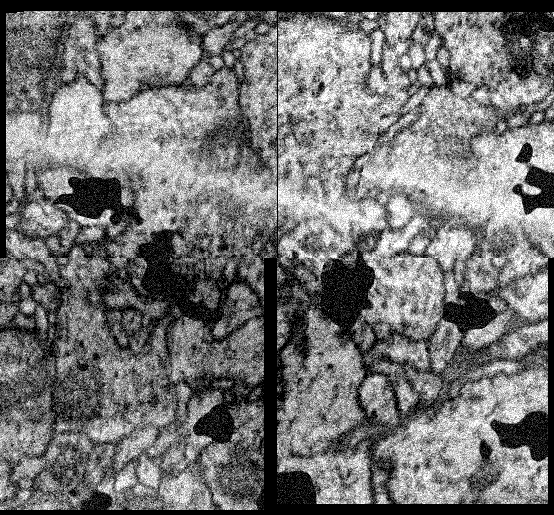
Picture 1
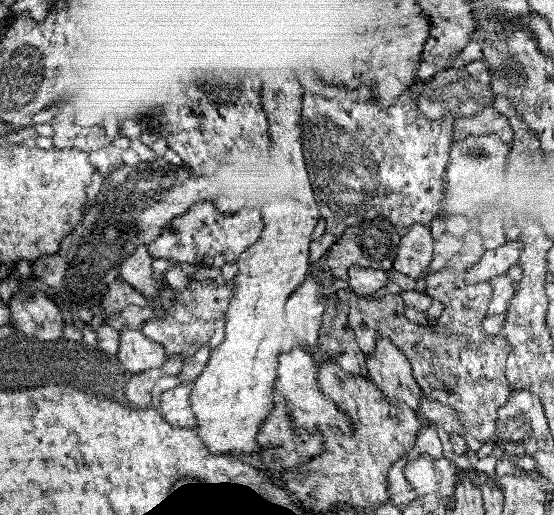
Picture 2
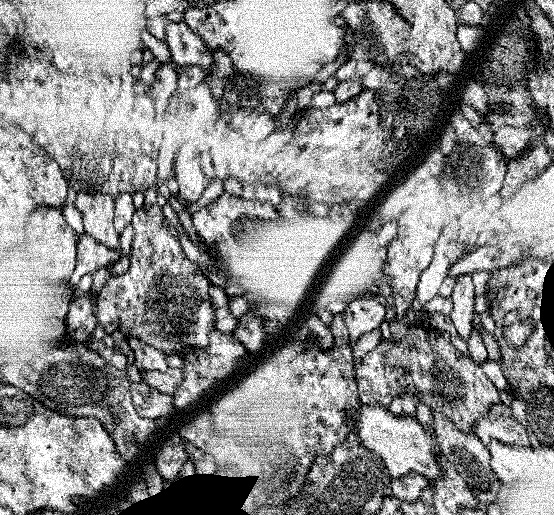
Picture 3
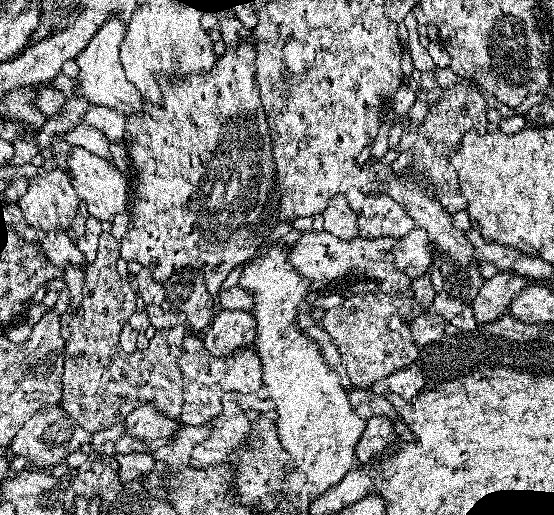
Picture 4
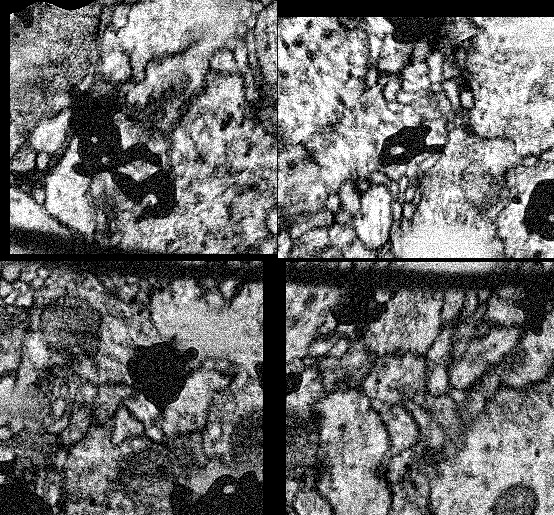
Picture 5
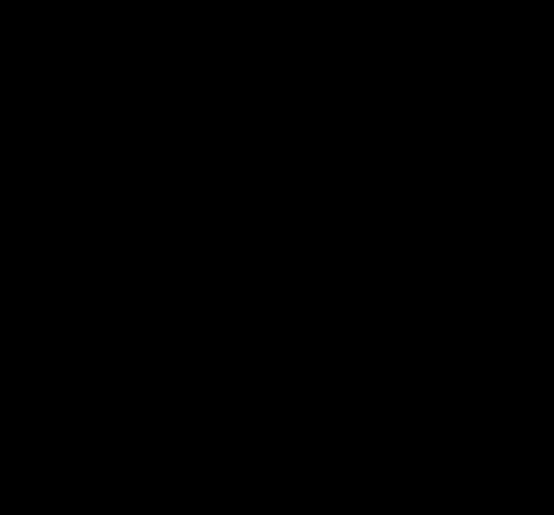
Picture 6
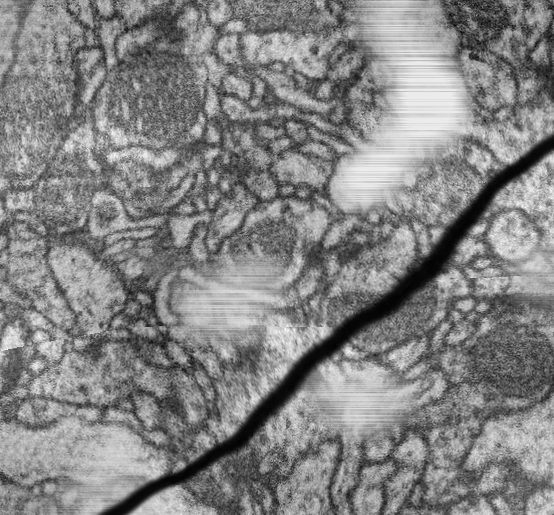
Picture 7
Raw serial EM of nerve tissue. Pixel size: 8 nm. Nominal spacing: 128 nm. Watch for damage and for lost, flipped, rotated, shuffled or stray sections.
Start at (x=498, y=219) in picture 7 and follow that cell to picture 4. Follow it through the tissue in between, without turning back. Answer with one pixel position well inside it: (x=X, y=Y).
(x=495, y=299)

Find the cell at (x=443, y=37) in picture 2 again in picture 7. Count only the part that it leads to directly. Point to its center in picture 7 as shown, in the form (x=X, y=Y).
(x=99, y=299)

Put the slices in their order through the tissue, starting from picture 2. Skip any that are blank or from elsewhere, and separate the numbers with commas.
2, 4, 1, 5, 3, 7

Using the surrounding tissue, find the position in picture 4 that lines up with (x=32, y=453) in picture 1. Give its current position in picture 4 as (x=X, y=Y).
(x=19, y=432)

